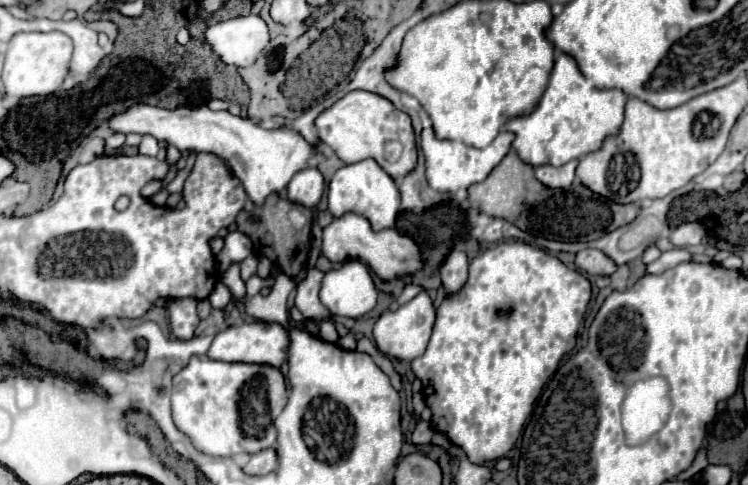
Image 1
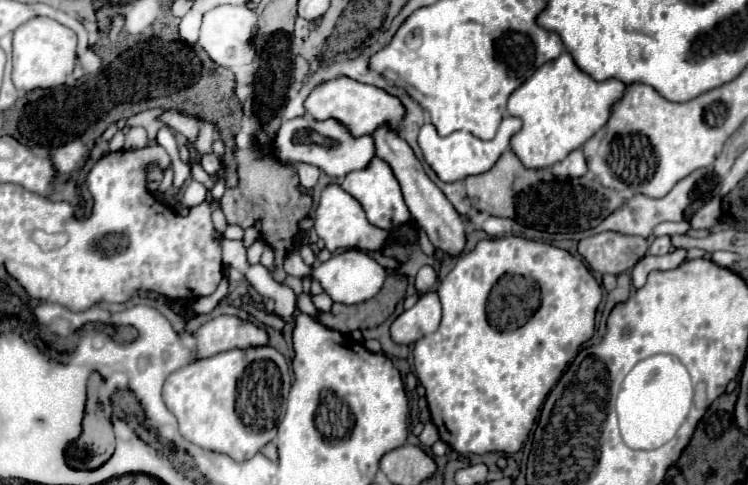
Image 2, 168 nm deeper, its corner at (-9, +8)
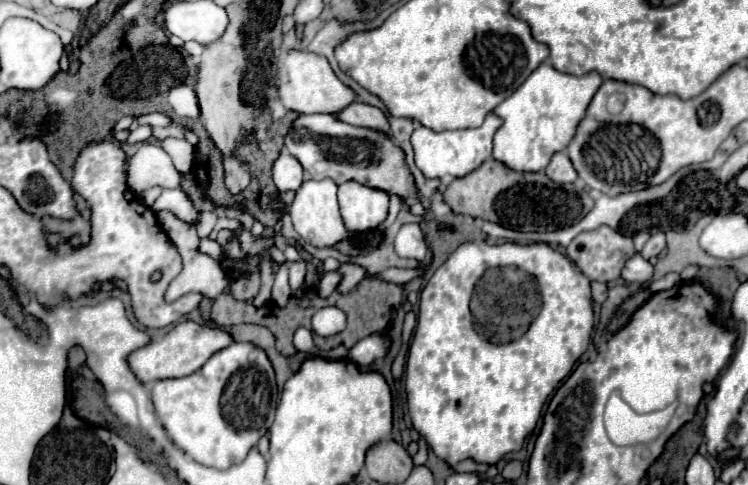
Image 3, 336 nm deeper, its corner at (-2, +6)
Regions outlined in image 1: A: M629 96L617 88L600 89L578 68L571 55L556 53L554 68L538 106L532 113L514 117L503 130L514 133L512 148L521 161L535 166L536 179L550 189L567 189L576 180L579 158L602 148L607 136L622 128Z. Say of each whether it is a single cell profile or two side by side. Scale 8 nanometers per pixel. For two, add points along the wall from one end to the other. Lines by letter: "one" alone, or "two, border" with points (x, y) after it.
A: two, border (578, 160), (572, 159), (558, 165), (539, 164), (535, 166)

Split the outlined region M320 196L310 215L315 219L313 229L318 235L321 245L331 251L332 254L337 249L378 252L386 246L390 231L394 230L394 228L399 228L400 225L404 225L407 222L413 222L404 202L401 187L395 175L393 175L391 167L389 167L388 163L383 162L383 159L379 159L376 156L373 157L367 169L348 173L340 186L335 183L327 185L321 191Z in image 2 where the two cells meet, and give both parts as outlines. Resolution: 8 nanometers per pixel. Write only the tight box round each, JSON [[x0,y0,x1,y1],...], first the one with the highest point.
[[340,157,413,233],[310,183,389,254]]

